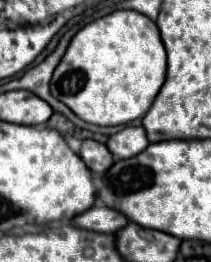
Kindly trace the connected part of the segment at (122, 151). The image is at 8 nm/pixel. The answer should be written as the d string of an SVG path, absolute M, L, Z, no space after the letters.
M125 127L107 139L107 149L117 159L129 159L139 155L149 145L143 127Z

